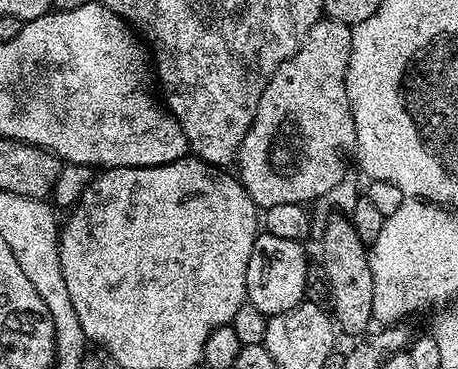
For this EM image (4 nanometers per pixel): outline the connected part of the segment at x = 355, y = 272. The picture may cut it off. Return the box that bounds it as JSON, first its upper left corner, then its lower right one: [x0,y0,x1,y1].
[320,216,372,333]

